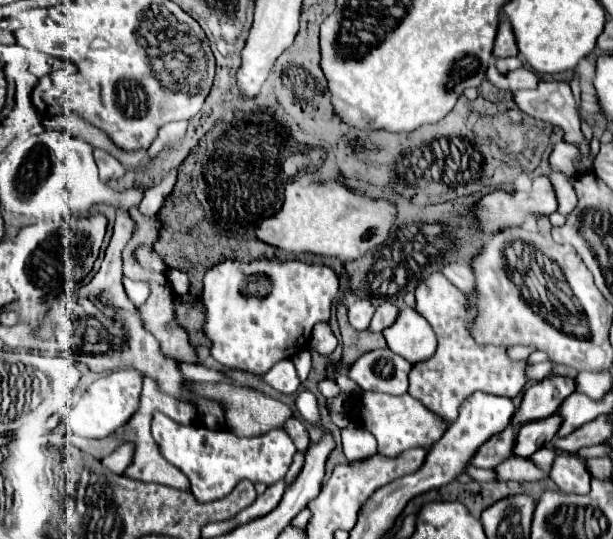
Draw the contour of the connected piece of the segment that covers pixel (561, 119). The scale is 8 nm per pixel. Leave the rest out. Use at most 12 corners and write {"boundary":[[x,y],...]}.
{"boundary":[[540,83],[512,91],[534,119],[564,129],[564,141],[580,149],[578,175],[594,171],[590,143],[580,131],[568,83]]}

